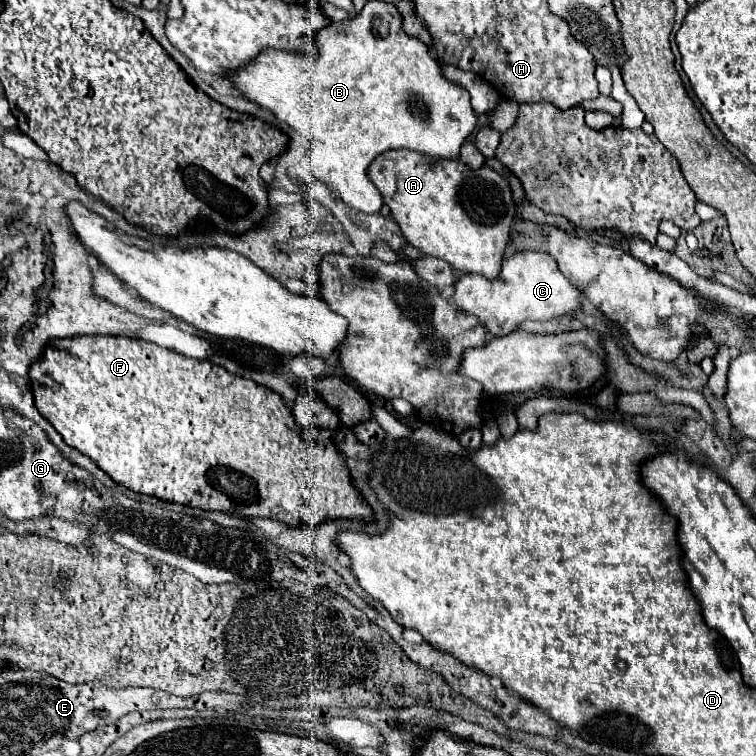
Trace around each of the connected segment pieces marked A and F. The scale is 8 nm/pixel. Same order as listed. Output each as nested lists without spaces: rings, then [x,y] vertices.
[[[407,149],[385,151],[369,165],[369,179],[379,189],[383,203],[391,209],[391,217],[401,227],[409,245],[417,247],[423,255],[433,255],[447,261],[455,271],[479,273],[487,279],[499,275],[505,245],[509,241],[509,227],[515,217],[515,203],[511,199],[509,183],[489,167],[469,169],[459,159],[433,159],[429,155],[413,153]]]
[[[79,335],[79,337],[67,337],[67,339],[51,339],[49,345],[43,349],[41,357],[29,367],[29,379],[31,379],[31,391],[39,413],[55,427],[55,431],[63,437],[63,441],[67,441],[69,447],[87,455],[109,477],[113,477],[113,481],[117,481],[127,489],[159,497],[163,501],[197,507],[197,509],[237,513],[241,517],[267,517],[267,519],[281,521],[285,525],[301,525],[301,523],[319,525],[325,519],[365,519],[365,521],[373,519],[369,505],[365,505],[365,501],[361,501],[361,495],[353,489],[349,469],[331,441],[333,431],[321,431],[311,427],[301,429],[301,425],[295,421],[295,417],[291,415],[291,411],[285,407],[283,399],[275,391],[251,379],[231,375],[215,363],[197,361],[193,357],[185,357],[181,353],[175,353],[171,349],[165,349],[141,339],[119,337],[119,335],[117,337],[115,335]]]

